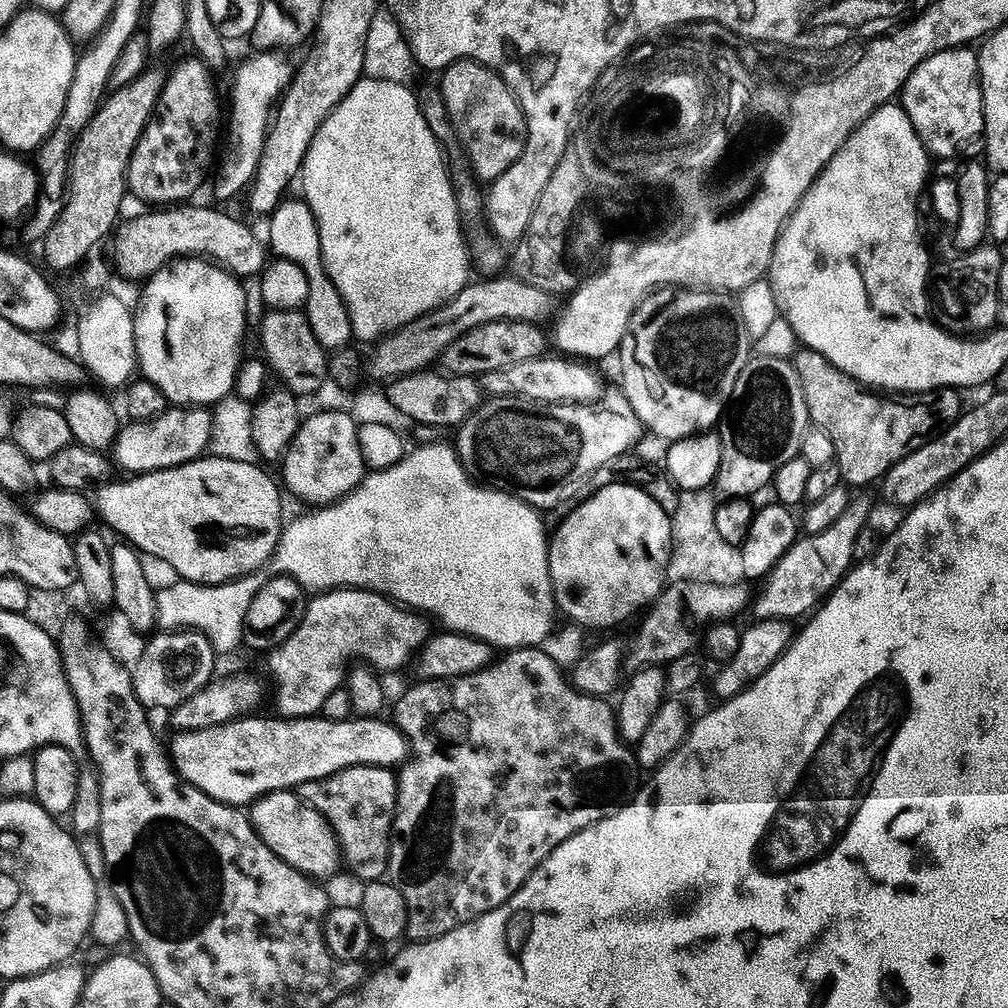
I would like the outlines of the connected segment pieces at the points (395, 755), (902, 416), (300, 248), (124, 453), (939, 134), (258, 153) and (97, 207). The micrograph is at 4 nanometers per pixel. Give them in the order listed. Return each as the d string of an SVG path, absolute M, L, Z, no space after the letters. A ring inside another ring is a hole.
M241 718L232 721L231 724L224 724L221 728L211 728L210 730L198 730L197 732L181 732L175 738L170 751L170 763L180 779L185 780L187 784L192 784L198 790L202 790L210 798L214 798L223 804L233 806L251 806L260 799L261 796L269 796L272 792L286 792L289 790L299 790L304 784L309 784L315 780L325 780L334 774L338 774L347 768L386 768L396 770L409 759L410 749L408 742L403 734L395 728L393 723L382 720L383 718L353 718L346 722L330 722L323 718L309 718L306 720L285 720L275 718L276 720L252 720L256 718Z
M801 347L799 351L794 356L794 363L804 387L811 423L815 427L817 424L828 435L836 451L840 476L845 480L841 481L853 489L867 489L883 481L901 459L942 435L961 416L961 393L955 388L919 394L893 394L869 388L853 376L847 376L813 348Z
M288 198L284 201L288 212L278 209L267 221L268 240L272 243L271 251L281 260L288 260L301 266L307 276L307 302L304 313L310 322L310 328L317 338L318 344L327 352L343 351L349 347L348 342L353 341L352 323L349 318L348 305L329 278L322 259L320 235L316 226L310 206L303 199Z
M172 406L150 422L125 423L110 449L111 459L117 469L120 467L124 474L132 476L181 468L192 460L201 459L209 451L212 417L213 413L208 408Z
M964 48L934 54L904 83L902 106L929 157L972 162L984 154L980 62Z
M276 52L256 54L253 60L246 61L237 70L236 77L232 80L232 145L229 146L228 157L220 168L220 177L216 180L216 196L220 200L228 200L231 196L238 195L240 191L243 193L255 180L256 172L260 169L260 160L264 157L264 147L274 119L274 109L279 105L284 93L292 87L294 79L294 68L280 56L283 55Z
M147 69L137 80L113 91L104 101L91 124L83 131L73 147L69 172L69 186L67 188L67 201L59 220L48 232L42 243L44 262L56 272L64 272L77 268L92 254L90 253L108 234L113 233L121 219L120 212L127 197L127 172L133 151L140 141L148 120L152 116L161 92L167 80L165 71Z

